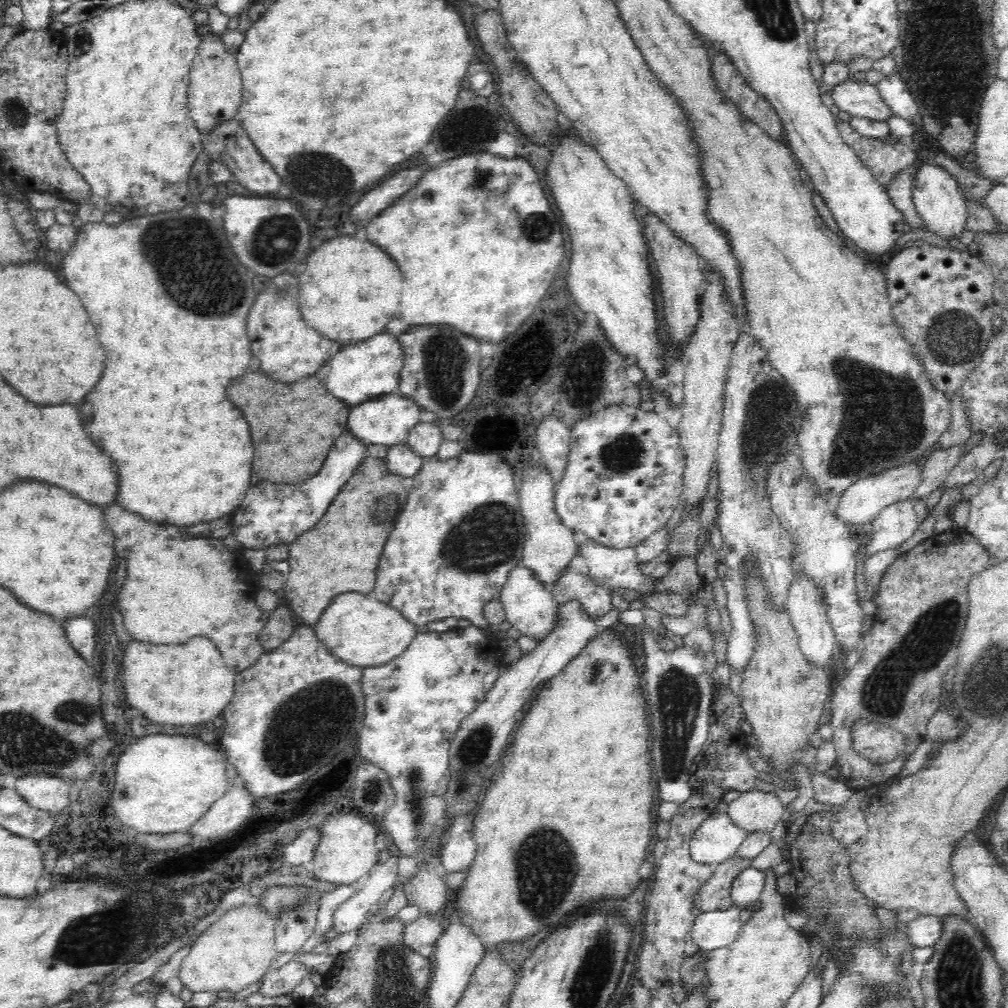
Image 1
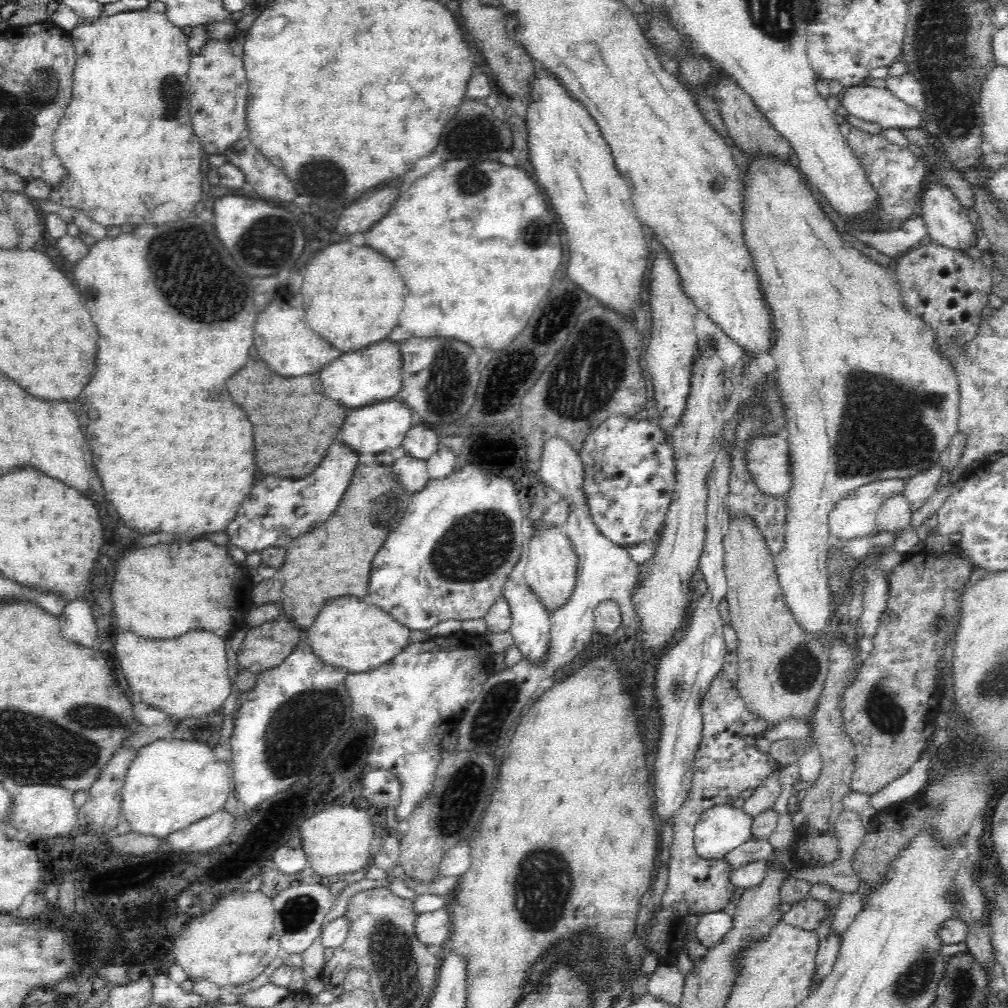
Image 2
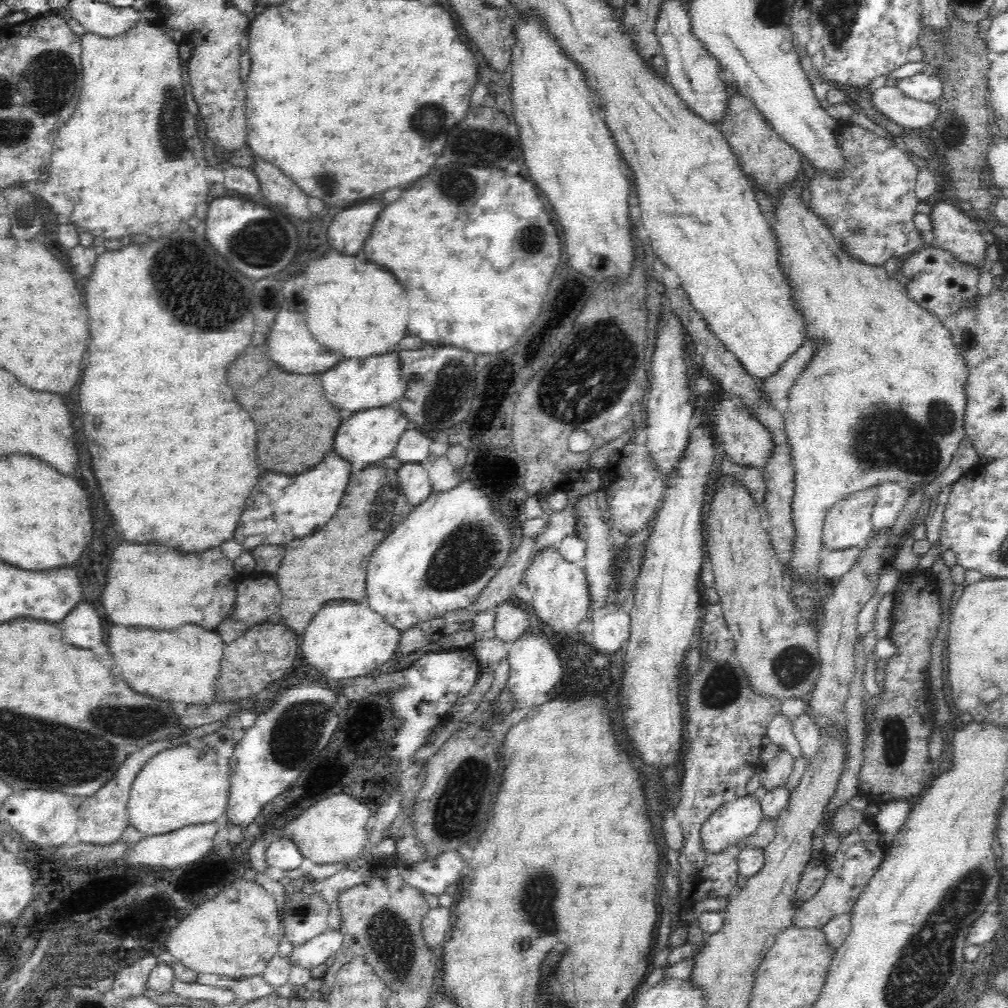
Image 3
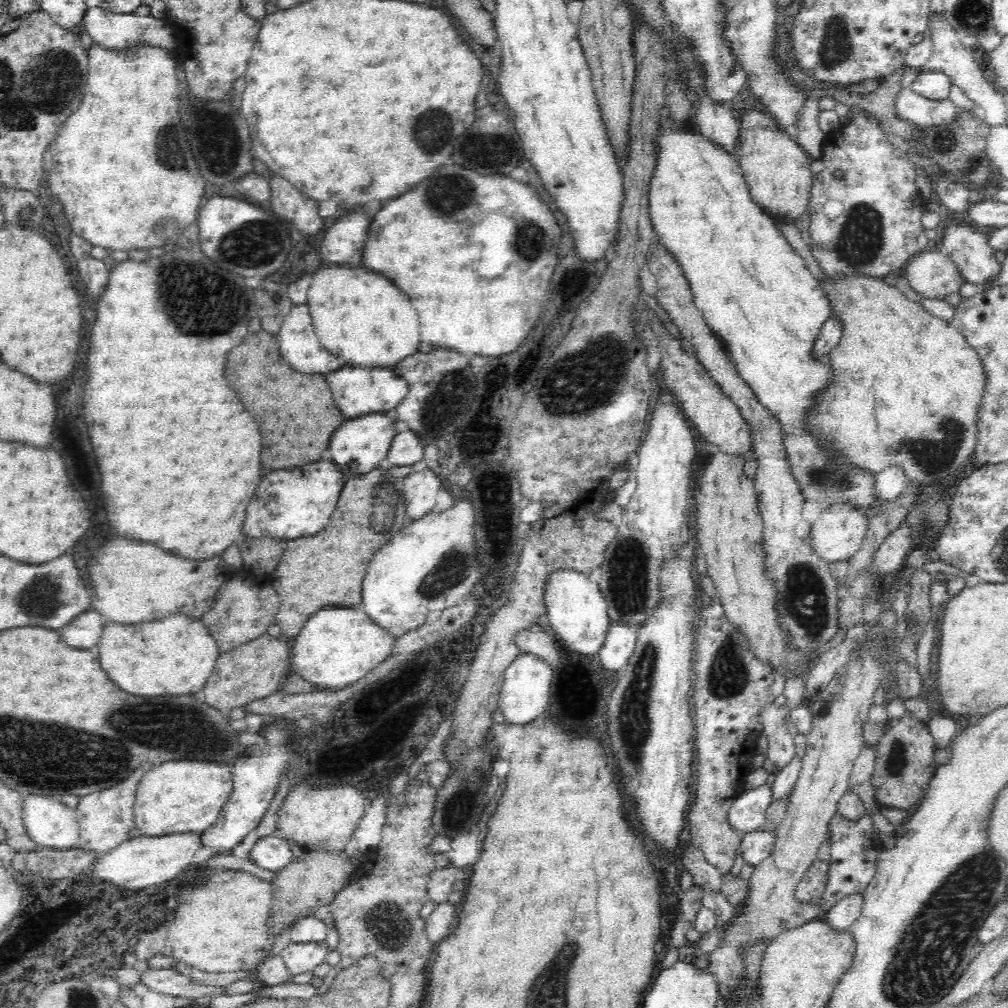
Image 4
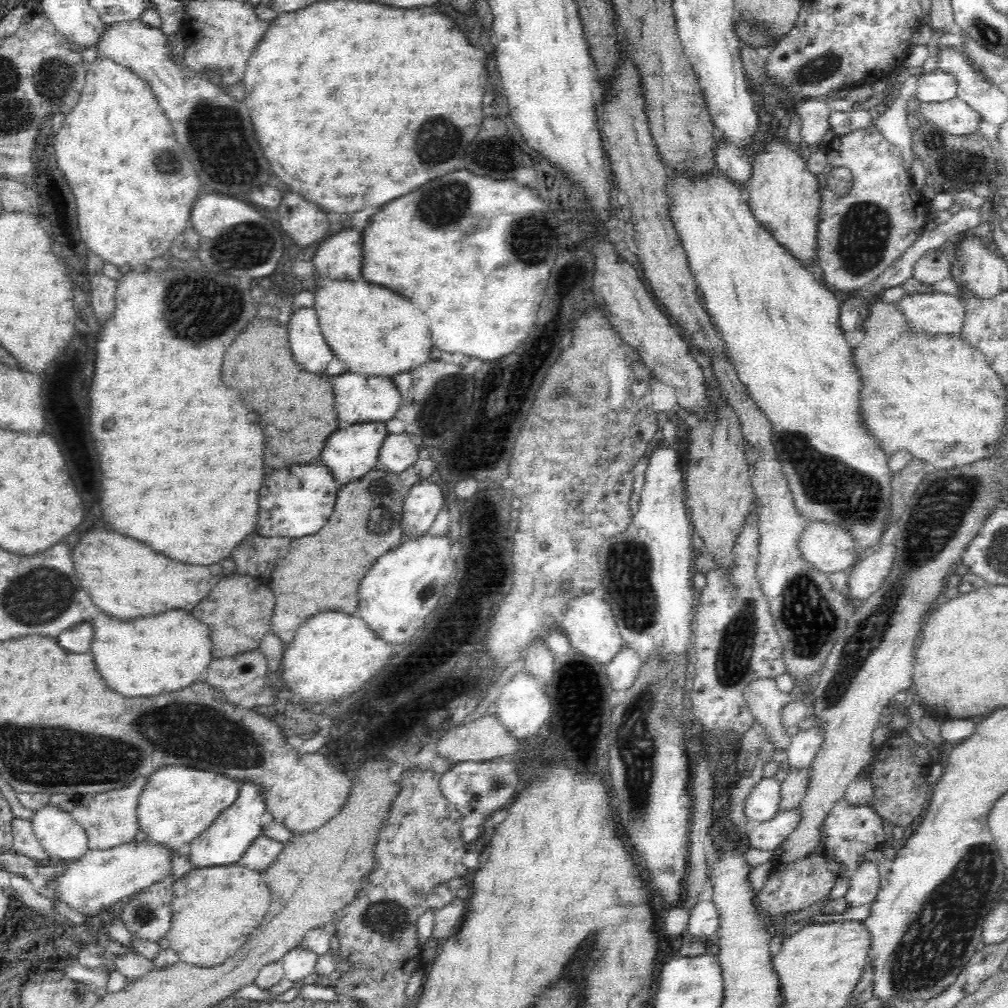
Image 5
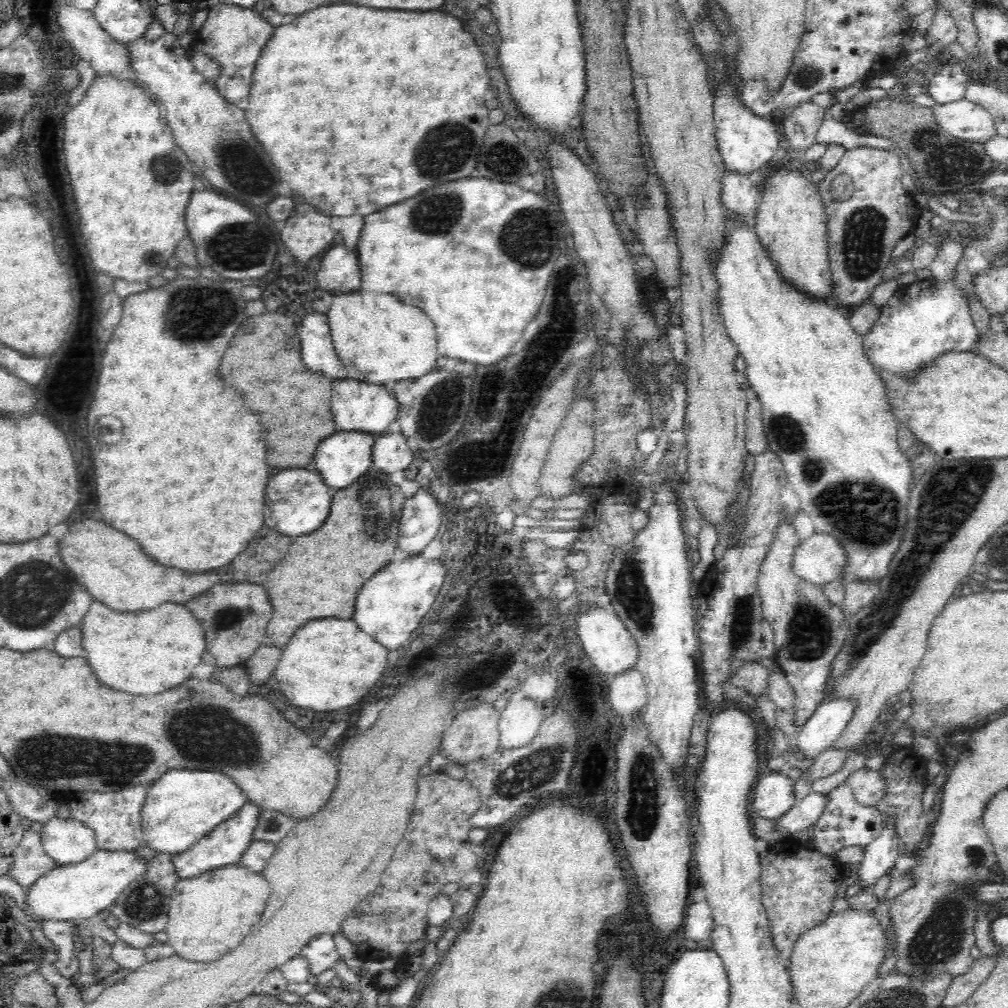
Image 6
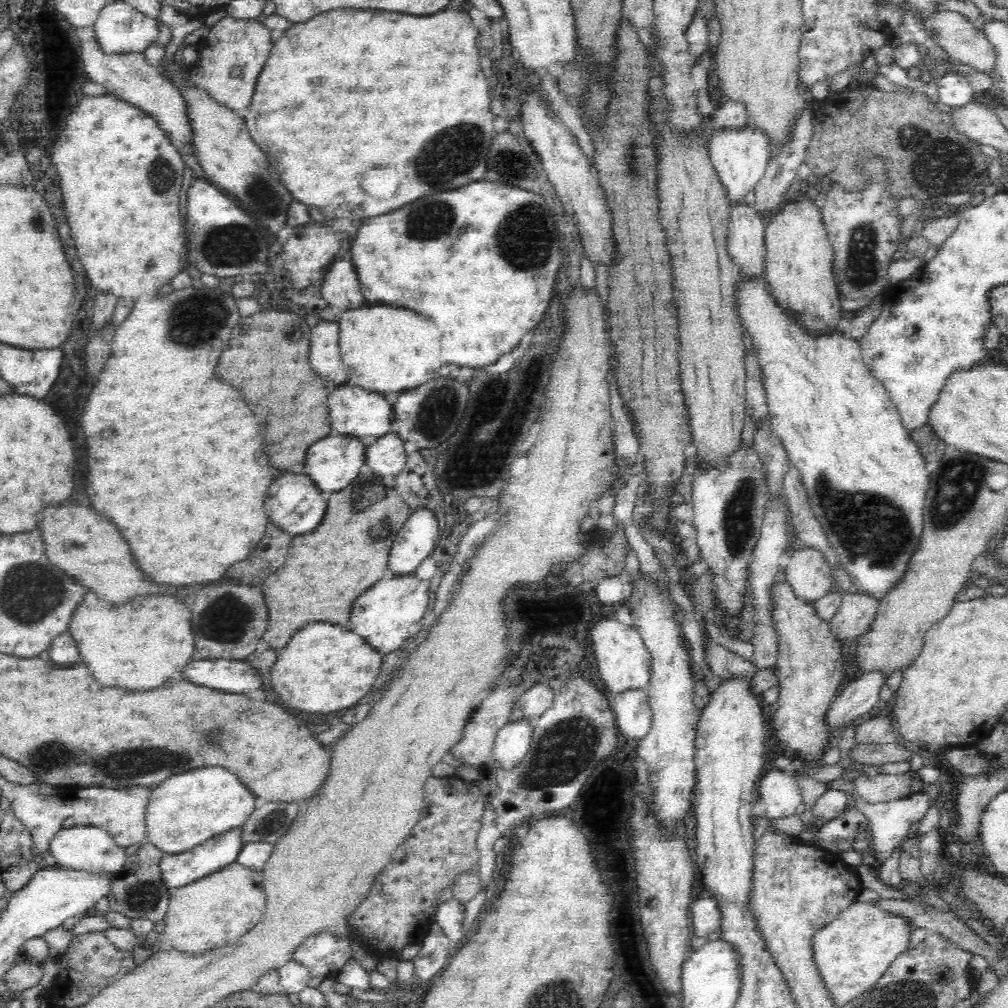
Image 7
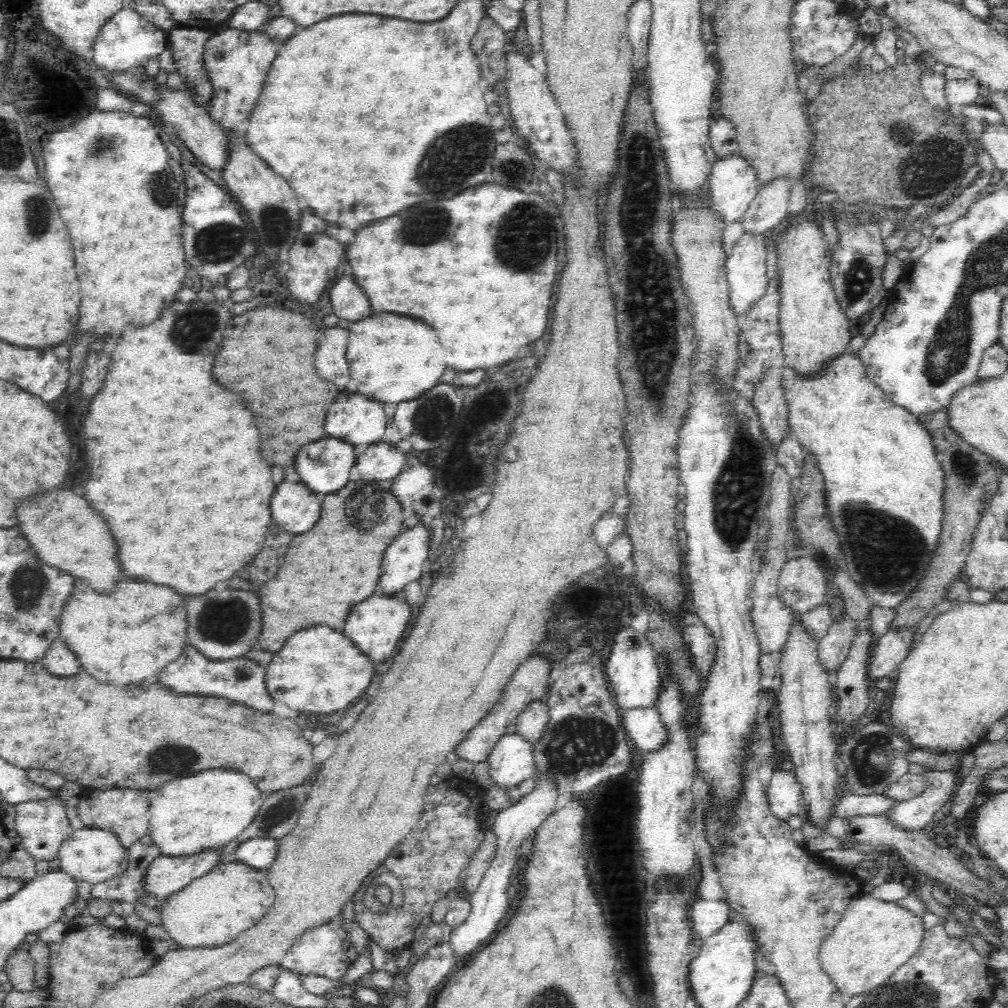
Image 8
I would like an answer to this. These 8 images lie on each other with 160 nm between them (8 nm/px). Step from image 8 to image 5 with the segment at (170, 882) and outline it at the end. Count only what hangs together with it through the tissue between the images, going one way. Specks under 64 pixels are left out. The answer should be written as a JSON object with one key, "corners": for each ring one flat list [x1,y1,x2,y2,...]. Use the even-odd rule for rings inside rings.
{"corners":[[250,783,239,784,240,792,230,808,226,808,220,816,206,829,200,833,198,838,190,842,188,862,194,868,220,867,240,862,244,852,262,835,260,827,260,816,265,812,263,798,257,786]]}

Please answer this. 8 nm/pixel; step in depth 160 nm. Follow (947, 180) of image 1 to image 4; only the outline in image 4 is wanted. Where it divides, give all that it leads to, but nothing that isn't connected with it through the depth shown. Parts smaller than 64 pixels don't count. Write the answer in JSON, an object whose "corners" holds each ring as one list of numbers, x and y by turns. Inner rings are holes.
{"corners":[[952,220,940,236,942,236,944,248,948,250,948,256,956,265,963,282,977,284,985,289,988,284,992,284,998,278,1001,264,994,258,995,250,990,246,988,236,978,232,977,228]]}

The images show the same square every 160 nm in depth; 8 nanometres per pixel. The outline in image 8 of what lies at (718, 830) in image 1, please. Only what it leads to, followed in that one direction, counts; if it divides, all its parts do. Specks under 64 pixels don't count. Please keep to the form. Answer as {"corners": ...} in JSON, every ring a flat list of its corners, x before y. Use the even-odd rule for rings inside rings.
{"corners":[[793,771,774,772,768,786,766,798,772,813,780,820,787,821,790,816,803,815,801,786]]}

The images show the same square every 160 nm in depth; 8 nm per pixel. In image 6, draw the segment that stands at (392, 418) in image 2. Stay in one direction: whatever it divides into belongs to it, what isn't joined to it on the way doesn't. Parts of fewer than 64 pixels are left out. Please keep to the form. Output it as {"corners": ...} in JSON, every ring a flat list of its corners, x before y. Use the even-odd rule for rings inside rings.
{"corners":[[336,432,322,440,316,448,314,454,314,468,320,475,322,482,327,488,342,490,352,484,357,478,372,469,373,460,371,459,371,448,375,443,376,436,366,434,348,434,348,432]]}

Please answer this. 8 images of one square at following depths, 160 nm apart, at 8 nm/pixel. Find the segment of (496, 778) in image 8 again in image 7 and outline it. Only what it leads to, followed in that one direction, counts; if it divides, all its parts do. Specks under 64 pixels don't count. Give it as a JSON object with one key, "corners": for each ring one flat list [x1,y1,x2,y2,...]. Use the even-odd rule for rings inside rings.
{"corners":[[530,721,508,722,498,734,492,751,492,759,500,771,513,772,526,756,533,735]]}

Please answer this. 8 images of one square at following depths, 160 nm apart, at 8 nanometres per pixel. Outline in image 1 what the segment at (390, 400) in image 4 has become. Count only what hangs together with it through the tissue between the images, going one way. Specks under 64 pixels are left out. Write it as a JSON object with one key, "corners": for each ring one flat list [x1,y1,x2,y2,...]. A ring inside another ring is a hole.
{"corners":[[380,332,363,342,358,342,338,351,318,370,318,378,324,386,342,402,351,407,378,399,378,396,398,391,400,371,403,367,403,348,398,337,390,332]]}

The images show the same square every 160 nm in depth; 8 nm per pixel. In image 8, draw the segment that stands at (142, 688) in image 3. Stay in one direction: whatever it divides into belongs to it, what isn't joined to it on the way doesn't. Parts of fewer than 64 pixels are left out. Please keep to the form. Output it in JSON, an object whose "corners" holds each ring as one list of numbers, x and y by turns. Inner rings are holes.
{"corners":[[124,573,118,577,114,590,109,593,99,593,88,588,87,581,78,577,73,577,73,582,74,588,61,608,57,640,66,644,81,665,81,670,92,678,100,682,138,684,144,678,160,672,160,668,168,664,168,660,174,660,180,654,180,648,187,644,185,603,182,596,172,588,150,582,134,582]]}

